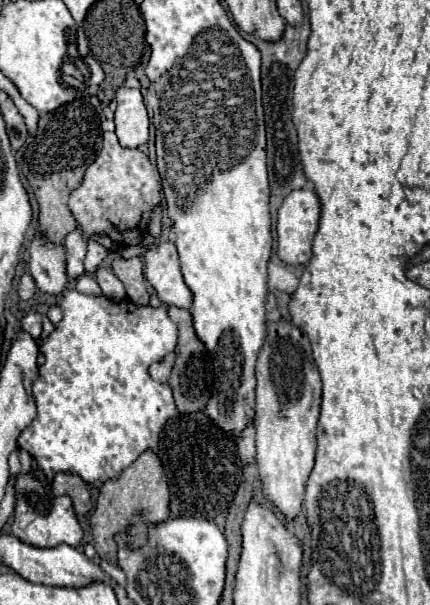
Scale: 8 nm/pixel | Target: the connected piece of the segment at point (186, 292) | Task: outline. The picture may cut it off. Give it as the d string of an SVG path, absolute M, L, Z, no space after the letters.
M172 241L150 247L144 253L144 275L156 289L158 299L164 305L176 305L180 309L192 307L192 291L184 283L178 263L178 251Z

